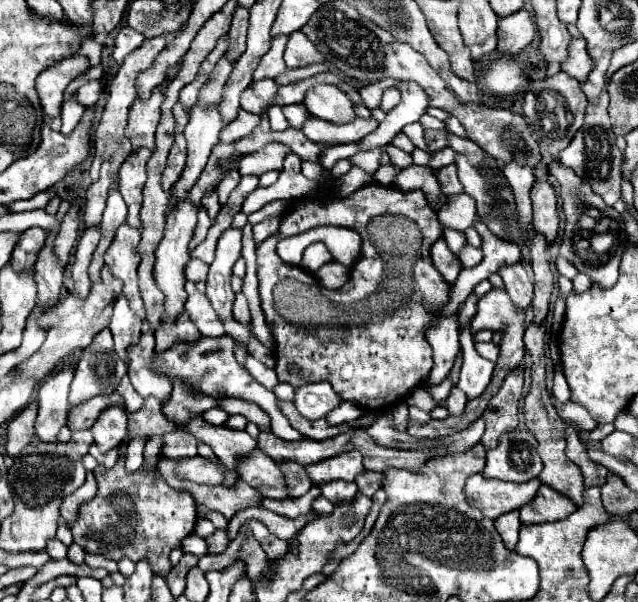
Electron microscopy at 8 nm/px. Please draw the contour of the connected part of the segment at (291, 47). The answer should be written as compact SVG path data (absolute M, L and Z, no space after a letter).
M295 31L289 35L287 49L285 49L285 63L287 67L305 67L311 63L325 63L325 57L315 49L315 45L307 39L305 33Z

